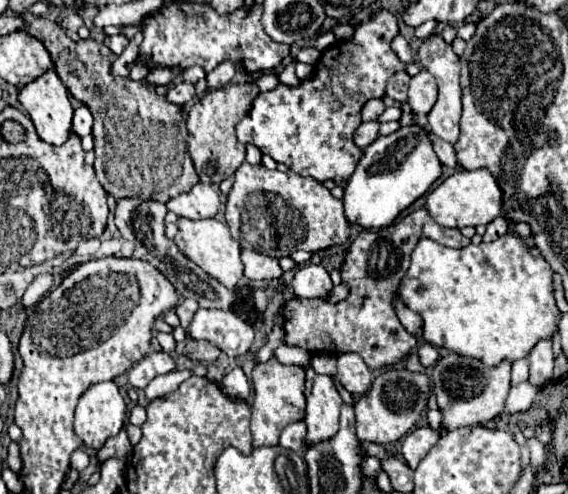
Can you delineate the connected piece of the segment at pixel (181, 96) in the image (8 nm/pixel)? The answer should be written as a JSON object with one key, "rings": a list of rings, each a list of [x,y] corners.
{"rings":[[[182,82],[182,84],[176,84],[174,88],[170,88],[168,90],[168,94],[166,94],[166,100],[170,102],[170,104],[178,104],[178,106],[184,106],[186,102],[190,102],[192,98],[194,98],[194,84],[186,84],[186,82]]]}

